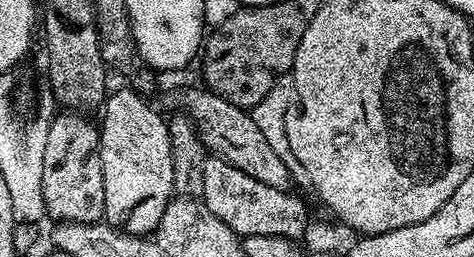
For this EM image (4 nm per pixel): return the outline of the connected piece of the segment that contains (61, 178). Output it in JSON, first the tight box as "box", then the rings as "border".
{"box":[42,111,106,225],"border":[[[60,111],[51,118],[48,123],[48,134],[46,135],[45,154],[43,155],[42,166],[42,195],[45,199],[45,207],[47,209],[47,216],[53,217],[56,223],[67,223],[73,225],[74,223],[94,223],[100,221],[104,216],[104,208],[106,207],[106,191],[102,183],[102,159],[100,158],[100,130],[97,122],[94,120],[87,121],[85,114],[80,111]]]}

